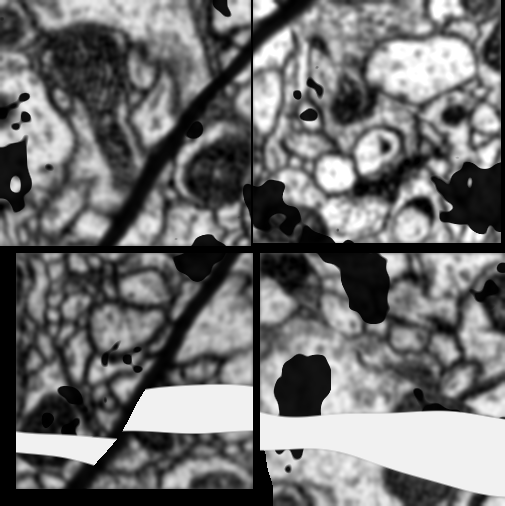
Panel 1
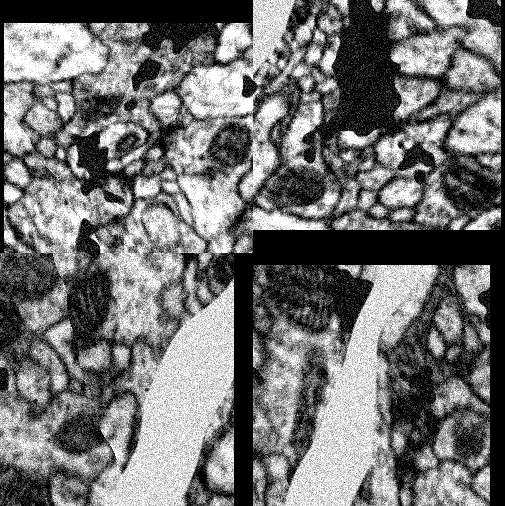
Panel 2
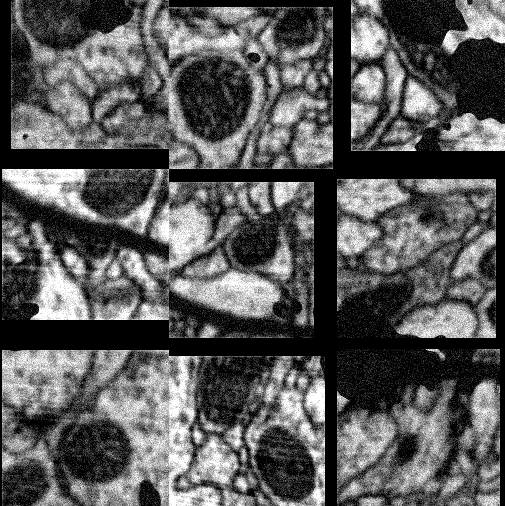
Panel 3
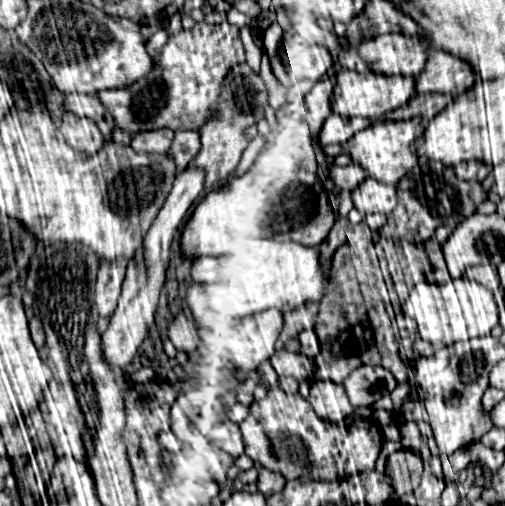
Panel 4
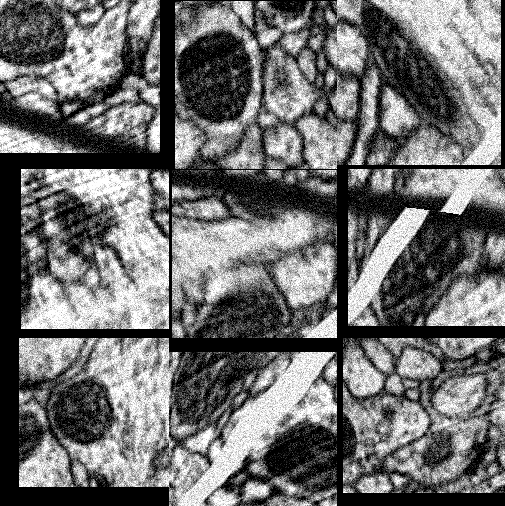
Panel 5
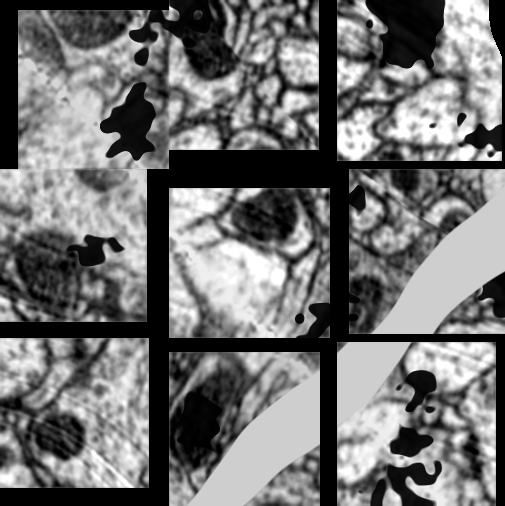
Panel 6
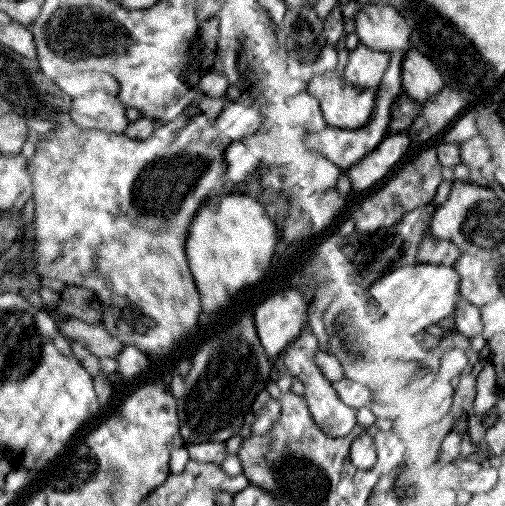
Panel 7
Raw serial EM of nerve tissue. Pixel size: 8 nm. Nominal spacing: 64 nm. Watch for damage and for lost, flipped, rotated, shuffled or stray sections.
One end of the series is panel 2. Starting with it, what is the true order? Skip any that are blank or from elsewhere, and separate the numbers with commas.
2, 4, 1, 6, 3, 5, 7

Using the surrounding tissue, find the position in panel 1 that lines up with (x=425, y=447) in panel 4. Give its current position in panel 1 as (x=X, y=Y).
(x=432, y=197)

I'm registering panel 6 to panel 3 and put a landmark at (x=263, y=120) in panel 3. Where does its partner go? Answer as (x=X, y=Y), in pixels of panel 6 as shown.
(x=241, y=40)

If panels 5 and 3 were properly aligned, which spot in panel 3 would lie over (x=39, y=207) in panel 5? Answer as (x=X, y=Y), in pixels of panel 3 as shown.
(x=34, y=229)

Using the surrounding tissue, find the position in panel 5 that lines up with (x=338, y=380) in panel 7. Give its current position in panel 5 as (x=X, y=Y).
(x=373, y=342)

